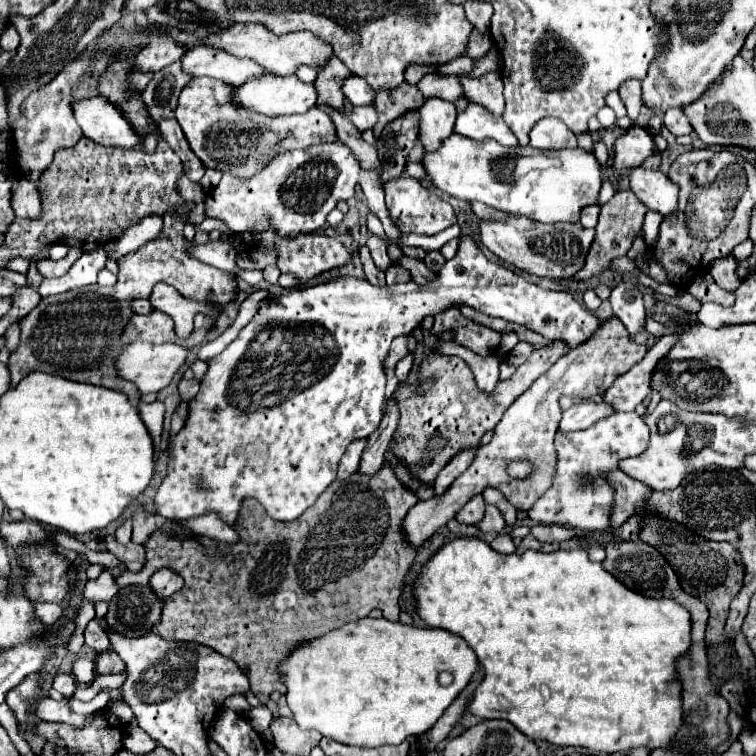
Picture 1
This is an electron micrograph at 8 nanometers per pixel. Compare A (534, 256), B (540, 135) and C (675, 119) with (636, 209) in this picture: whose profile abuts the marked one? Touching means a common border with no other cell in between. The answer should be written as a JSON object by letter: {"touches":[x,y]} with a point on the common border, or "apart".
{"A":{"touches":[586,255]},"B":"apart","C":"apart"}

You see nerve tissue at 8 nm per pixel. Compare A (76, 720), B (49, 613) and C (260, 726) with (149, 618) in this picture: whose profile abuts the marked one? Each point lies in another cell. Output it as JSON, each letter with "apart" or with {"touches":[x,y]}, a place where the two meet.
{"A":"apart","B":"apart","C":"apart"}

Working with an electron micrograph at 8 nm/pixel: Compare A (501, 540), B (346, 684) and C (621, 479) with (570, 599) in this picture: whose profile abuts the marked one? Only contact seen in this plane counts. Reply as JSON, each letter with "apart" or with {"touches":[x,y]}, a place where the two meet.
{"A":{"touches":[499,552]},"B":{"touches":[461,637]},"C":"apart"}

